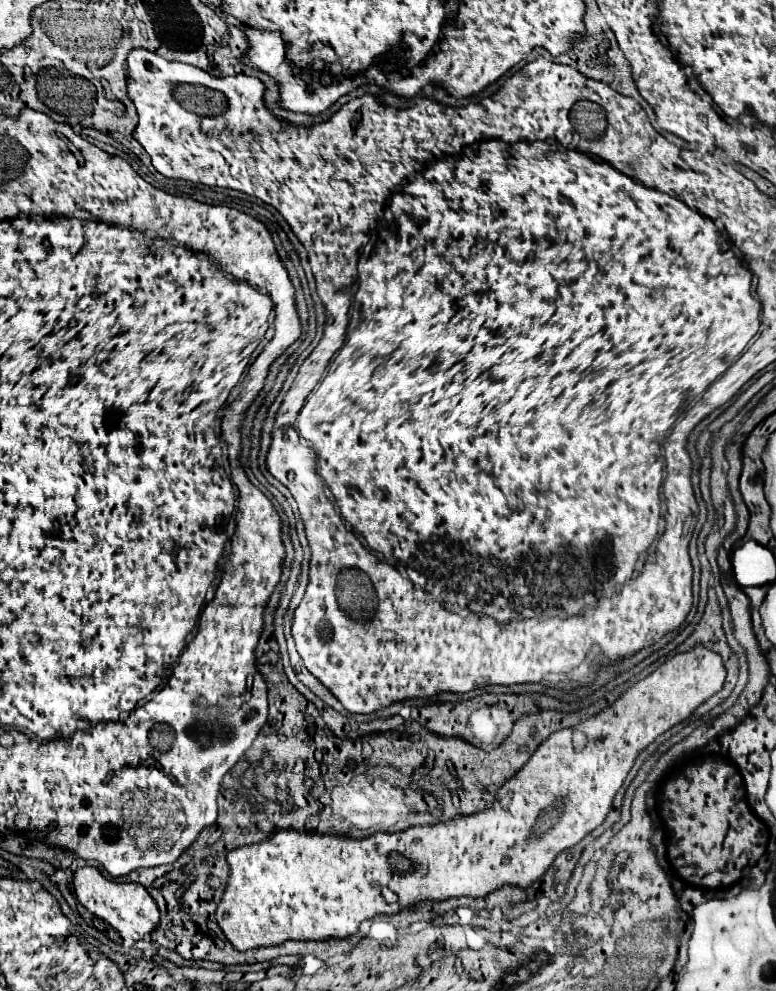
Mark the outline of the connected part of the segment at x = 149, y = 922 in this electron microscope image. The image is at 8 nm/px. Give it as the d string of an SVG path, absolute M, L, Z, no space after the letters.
M84 866L84 868L78 868L74 874L74 892L80 904L94 916L108 922L122 940L128 940L128 938L134 942L144 940L158 926L158 920L160 920L158 906L142 884L110 882L96 868Z

